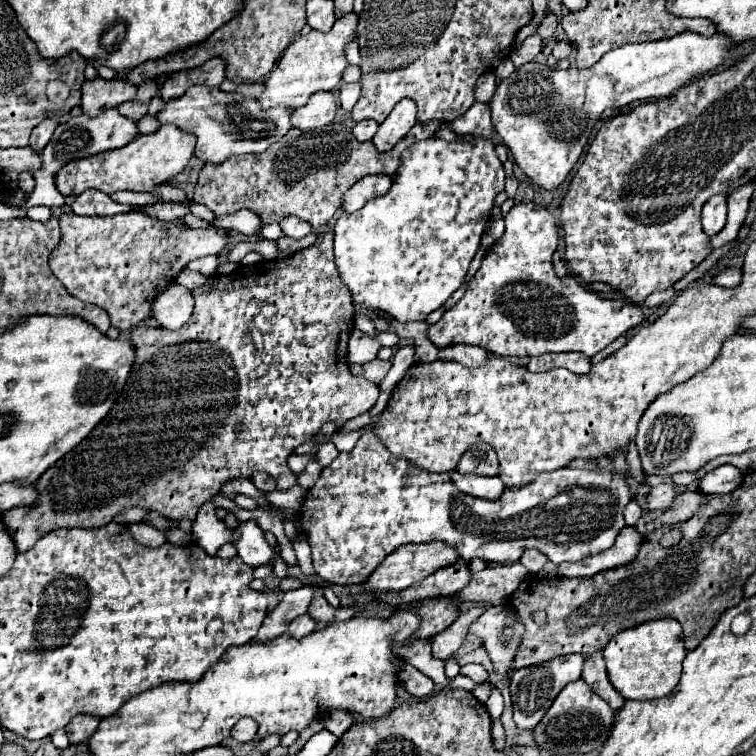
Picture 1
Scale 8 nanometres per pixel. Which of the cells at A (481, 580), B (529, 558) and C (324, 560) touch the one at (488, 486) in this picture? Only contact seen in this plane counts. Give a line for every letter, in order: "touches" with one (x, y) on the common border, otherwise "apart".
A: apart
B: apart
C: touches (470, 494)

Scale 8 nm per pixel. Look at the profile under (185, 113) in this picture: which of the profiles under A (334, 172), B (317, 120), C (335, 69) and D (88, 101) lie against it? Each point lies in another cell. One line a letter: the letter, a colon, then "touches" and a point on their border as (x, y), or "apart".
A: touches (250, 153)
B: touches (290, 118)
C: touches (271, 107)
D: apart

